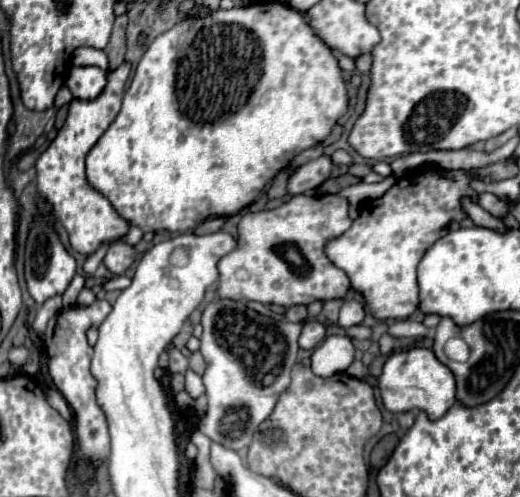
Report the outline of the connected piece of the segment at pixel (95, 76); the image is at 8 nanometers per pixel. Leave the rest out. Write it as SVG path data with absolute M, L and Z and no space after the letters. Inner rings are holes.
M71 66L65 84L69 86L69 90L75 98L91 100L103 90L105 76L107 76L107 72L103 72L97 66Z

